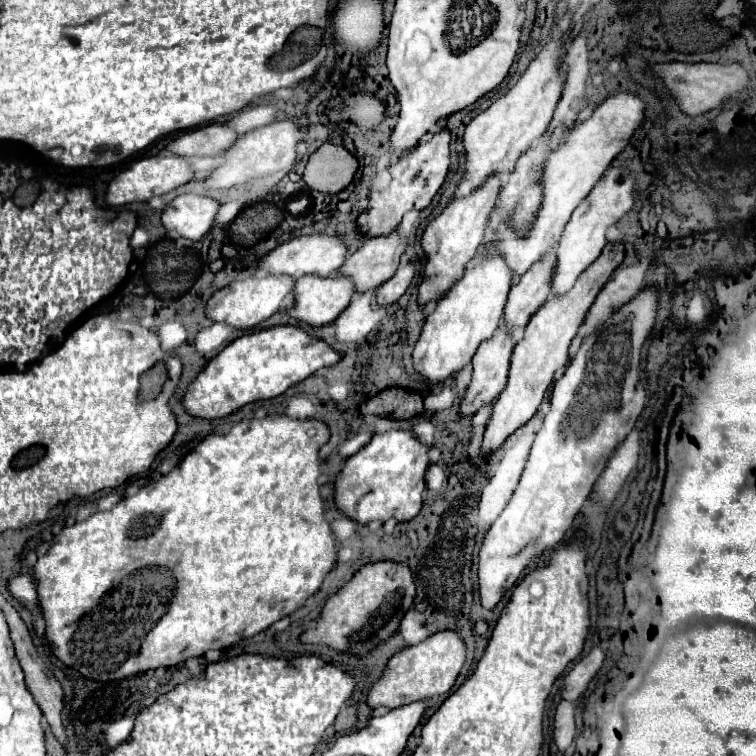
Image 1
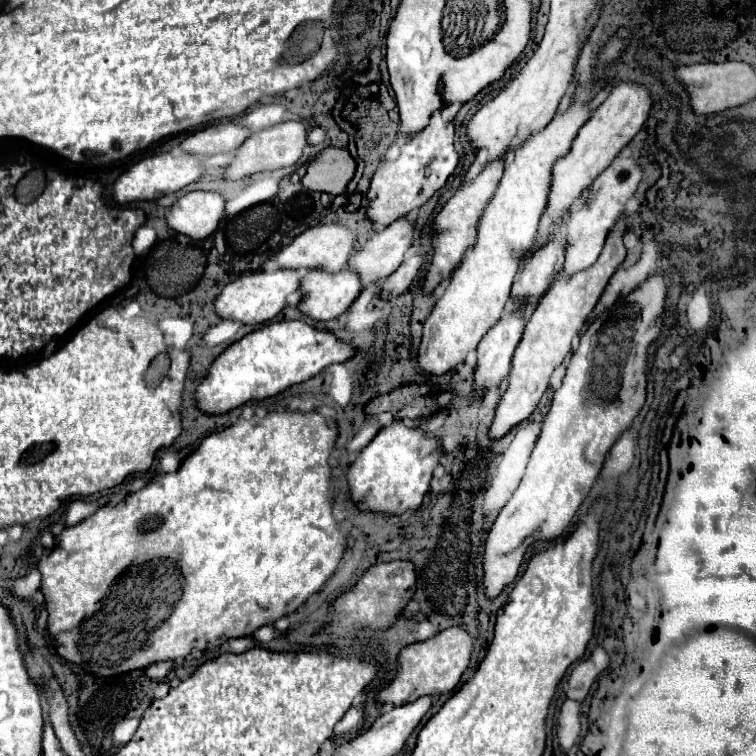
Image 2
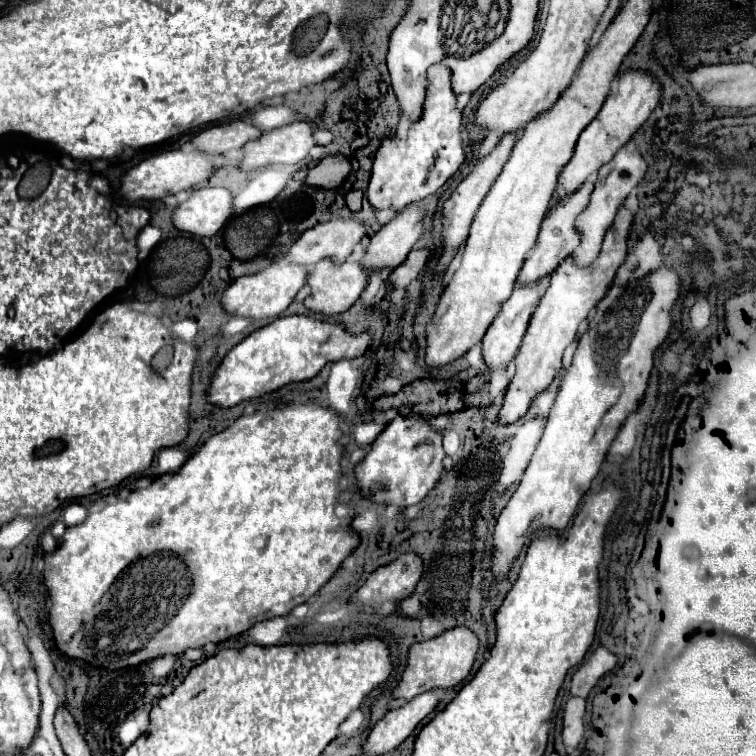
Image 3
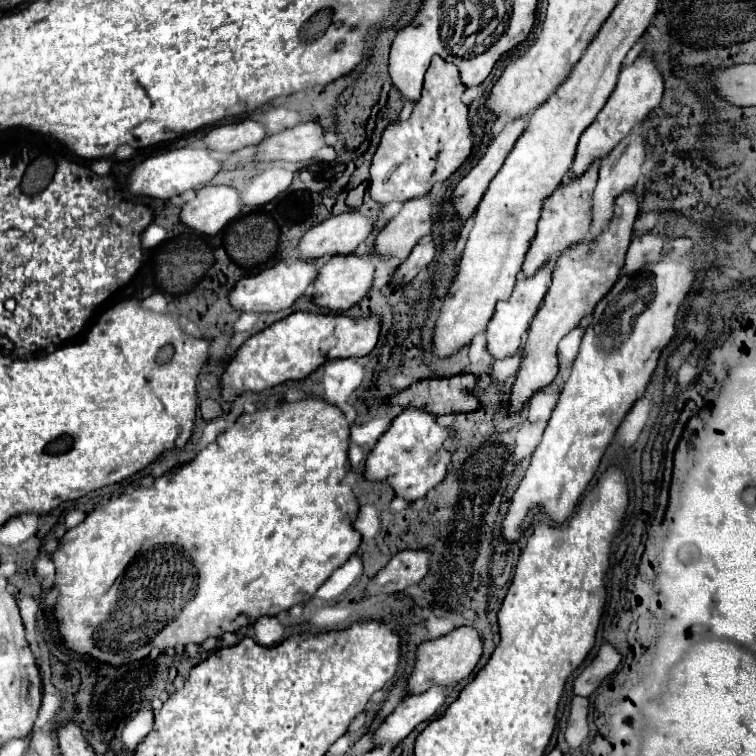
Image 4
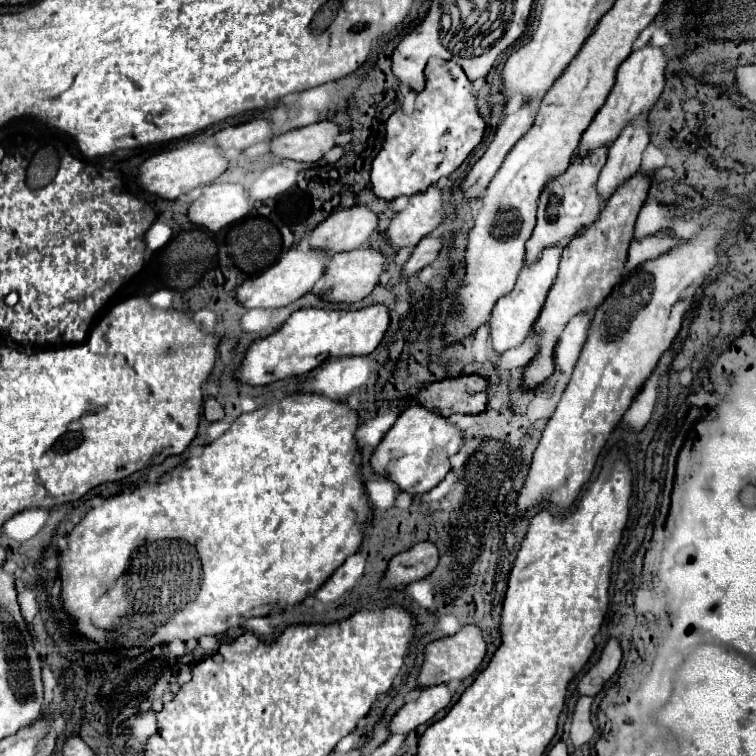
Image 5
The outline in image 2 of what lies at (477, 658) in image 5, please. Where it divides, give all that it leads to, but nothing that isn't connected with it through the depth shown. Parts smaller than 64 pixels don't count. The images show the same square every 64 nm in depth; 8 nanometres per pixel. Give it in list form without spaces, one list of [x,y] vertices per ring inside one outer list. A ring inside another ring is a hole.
[[[448,628],[432,636],[430,640],[410,644],[400,650],[398,664],[396,664],[396,676],[390,680],[388,686],[384,686],[374,700],[378,704],[394,704],[402,706],[406,702],[414,702],[420,696],[432,696],[450,692],[458,682],[462,672],[468,668],[472,652],[472,638],[462,628]]]

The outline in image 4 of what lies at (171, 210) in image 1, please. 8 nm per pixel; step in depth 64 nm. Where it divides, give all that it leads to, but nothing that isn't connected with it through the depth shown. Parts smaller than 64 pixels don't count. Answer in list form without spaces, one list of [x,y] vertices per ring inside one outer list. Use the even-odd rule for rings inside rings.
[[[202,186],[196,192],[196,198],[186,202],[180,210],[180,222],[200,234],[214,236],[218,234],[230,220],[234,220],[240,212],[240,192],[230,186]]]

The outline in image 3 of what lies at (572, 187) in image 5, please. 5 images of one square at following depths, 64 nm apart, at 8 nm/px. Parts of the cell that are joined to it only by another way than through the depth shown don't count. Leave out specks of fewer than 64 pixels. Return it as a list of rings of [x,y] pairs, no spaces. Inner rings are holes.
[[[586,182],[578,192],[574,192],[572,196],[568,196],[566,200],[562,200],[558,206],[554,206],[554,208],[550,210],[550,216],[544,218],[542,230],[540,230],[540,234],[538,234],[538,242],[536,242],[536,246],[528,252],[526,262],[524,262],[524,266],[522,266],[520,274],[518,274],[518,280],[516,280],[516,282],[518,282],[520,286],[524,286],[524,284],[538,284],[538,282],[542,282],[544,278],[548,278],[548,276],[560,266],[560,262],[564,262],[564,260],[572,254],[572,250],[578,246],[580,236],[578,236],[576,230],[574,230],[574,220],[576,220],[576,216],[588,206],[592,188],[594,188],[594,184],[588,184],[588,182]]]

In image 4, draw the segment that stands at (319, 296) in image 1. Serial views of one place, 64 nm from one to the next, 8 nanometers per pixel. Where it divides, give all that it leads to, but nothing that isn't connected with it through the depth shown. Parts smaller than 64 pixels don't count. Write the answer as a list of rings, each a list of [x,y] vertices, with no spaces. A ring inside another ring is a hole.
[[[356,254],[332,256],[326,264],[320,264],[320,268],[318,268],[318,274],[314,280],[312,302],[316,306],[330,308],[334,312],[348,310],[350,306],[354,306],[368,294],[372,278],[374,278],[374,264],[370,262],[368,256],[356,256]]]

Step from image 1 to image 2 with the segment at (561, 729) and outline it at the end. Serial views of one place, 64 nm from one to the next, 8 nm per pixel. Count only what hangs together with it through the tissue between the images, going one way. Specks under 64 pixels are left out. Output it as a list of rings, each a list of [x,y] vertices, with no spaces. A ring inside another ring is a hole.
[[[564,700],[558,714],[558,742],[562,750],[570,750],[580,736],[580,702]]]

